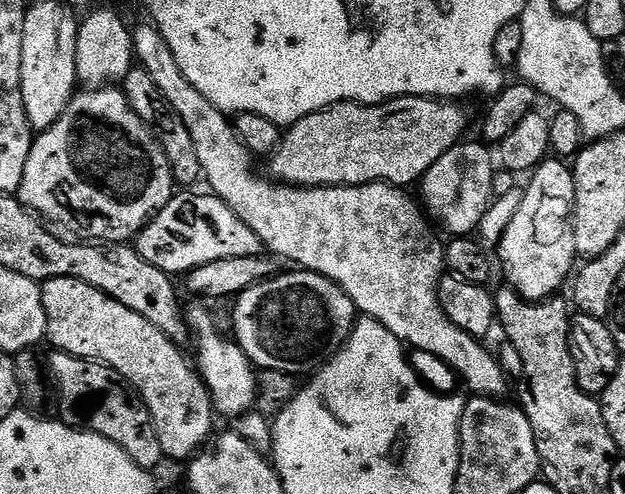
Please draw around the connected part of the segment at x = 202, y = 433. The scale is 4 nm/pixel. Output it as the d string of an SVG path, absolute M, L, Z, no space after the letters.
M50 278L41 285L40 291L42 308L46 308L46 338L49 343L52 341L51 349L75 358L85 358L87 362L102 362L105 366L117 370L147 406L154 420L158 444L162 444L165 459L191 459L213 437L214 407L212 397L204 386L204 379L194 369L193 363L184 359L185 351L174 345L165 334L158 332L158 328L154 328L150 320L138 316L138 312L130 312L126 304L118 304L118 300L106 296L106 292L98 288L90 288L90 284L82 280Z

